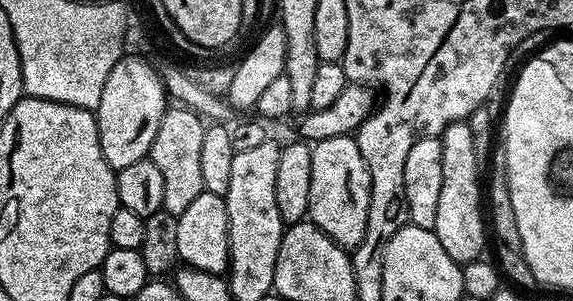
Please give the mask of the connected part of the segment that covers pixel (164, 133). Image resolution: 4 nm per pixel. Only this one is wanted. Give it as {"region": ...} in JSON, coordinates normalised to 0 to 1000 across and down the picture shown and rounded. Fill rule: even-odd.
{"region":[[[298,355],[281,395],[281,422],[274,422],[274,462],[267,462],[260,528],[267,542],[274,542],[274,558],[281,565],[281,598],[288,608],[288,661],[283,698],[298,708],[307,724],[314,721],[337,678],[337,661],[344,661],[344,648],[358,638],[351,608],[351,462],[356,425],[356,392],[349,389],[346,375],[339,375],[333,362]]]}

